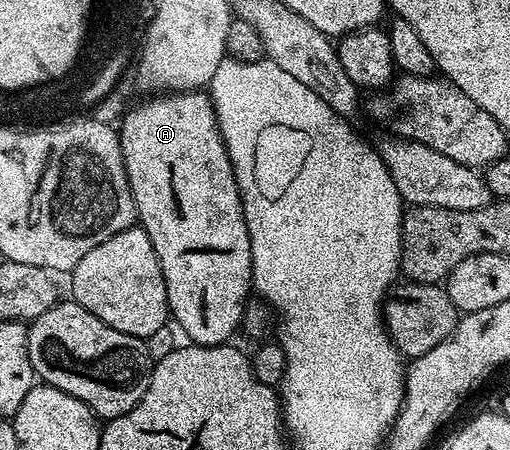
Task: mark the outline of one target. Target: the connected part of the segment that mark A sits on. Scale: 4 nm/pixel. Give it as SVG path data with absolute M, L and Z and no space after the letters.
M205 90L183 91L181 93L162 93L158 99L150 99L139 107L134 107L122 119L120 138L122 141L122 156L126 166L126 176L130 182L130 192L134 198L136 219L140 226L146 230L152 241L152 249L156 249L156 257L160 261L160 269L164 273L166 286L166 305L169 314L182 326L182 331L187 335L191 344L200 347L217 347L225 344L242 326L242 315L248 306L246 294L251 294L252 280L250 278L250 238L248 225L244 221L242 212L242 198L236 185L236 177L232 169L232 161L222 144L222 137L218 133L218 125L214 122L214 109L209 94Z

